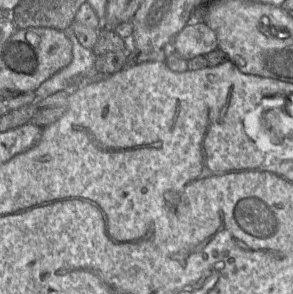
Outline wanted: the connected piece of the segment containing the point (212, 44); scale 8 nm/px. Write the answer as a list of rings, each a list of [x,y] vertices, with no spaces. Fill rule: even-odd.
[[[196,19],[174,37],[170,48],[182,58],[190,60],[216,50],[218,42],[215,32],[204,22],[198,22]]]

